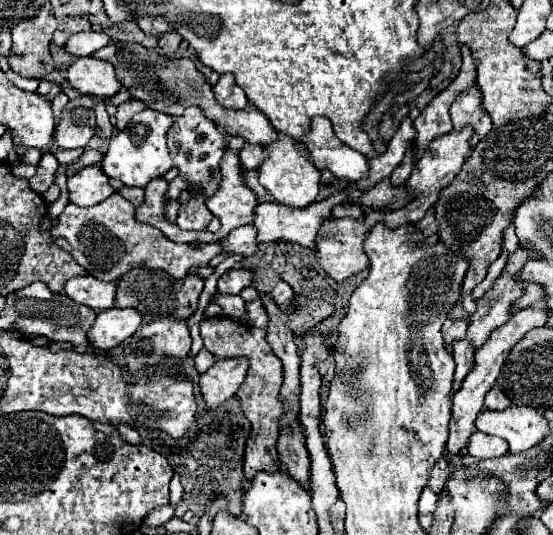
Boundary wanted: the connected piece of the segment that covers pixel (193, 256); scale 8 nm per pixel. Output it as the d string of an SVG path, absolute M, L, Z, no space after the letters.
M114 192L106 202L90 208L68 204L58 216L58 224L52 226L50 238L56 242L56 246L66 250L82 268L86 268L90 276L104 282L116 282L120 274L126 274L136 266L160 268L172 278L184 278L188 268L208 266L208 262L222 252L222 246L218 242L204 244L202 248L170 242L160 230L136 222L132 204L124 200L118 192Z

